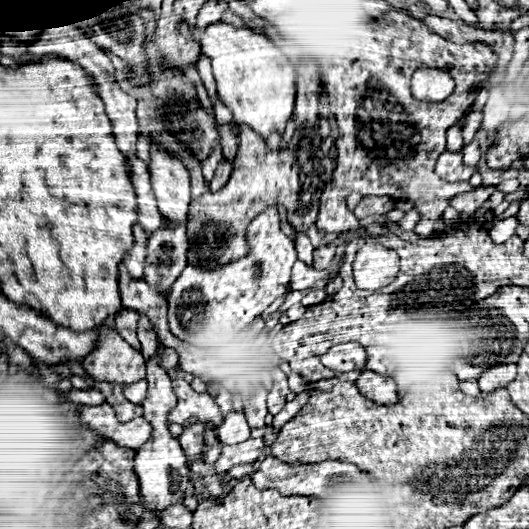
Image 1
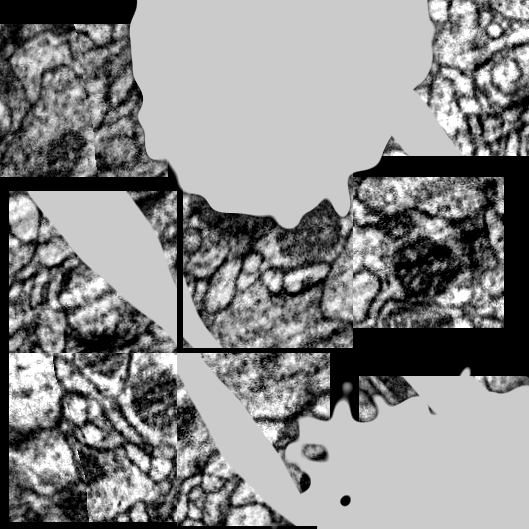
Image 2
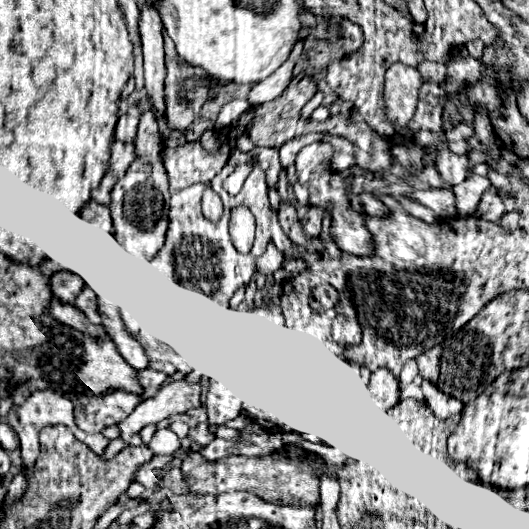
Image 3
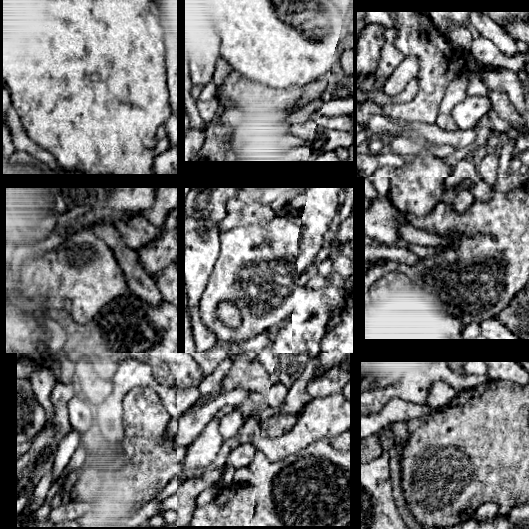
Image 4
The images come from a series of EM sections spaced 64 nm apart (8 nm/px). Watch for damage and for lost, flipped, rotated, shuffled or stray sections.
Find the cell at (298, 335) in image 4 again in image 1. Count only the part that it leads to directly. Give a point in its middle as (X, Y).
(280, 391)

